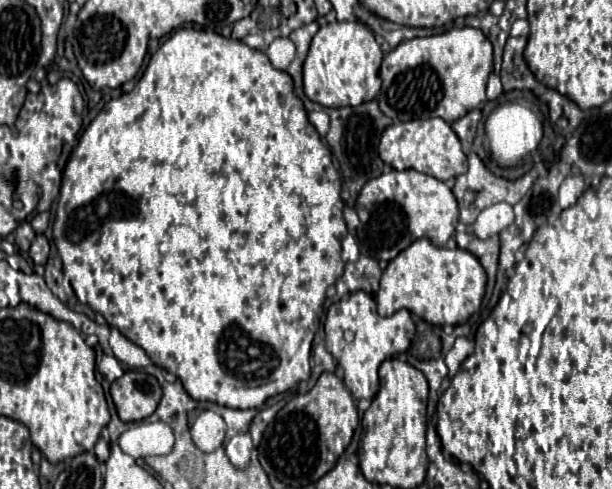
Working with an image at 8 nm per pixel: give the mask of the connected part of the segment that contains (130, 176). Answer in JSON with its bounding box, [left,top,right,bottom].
[54,25,346,408]

